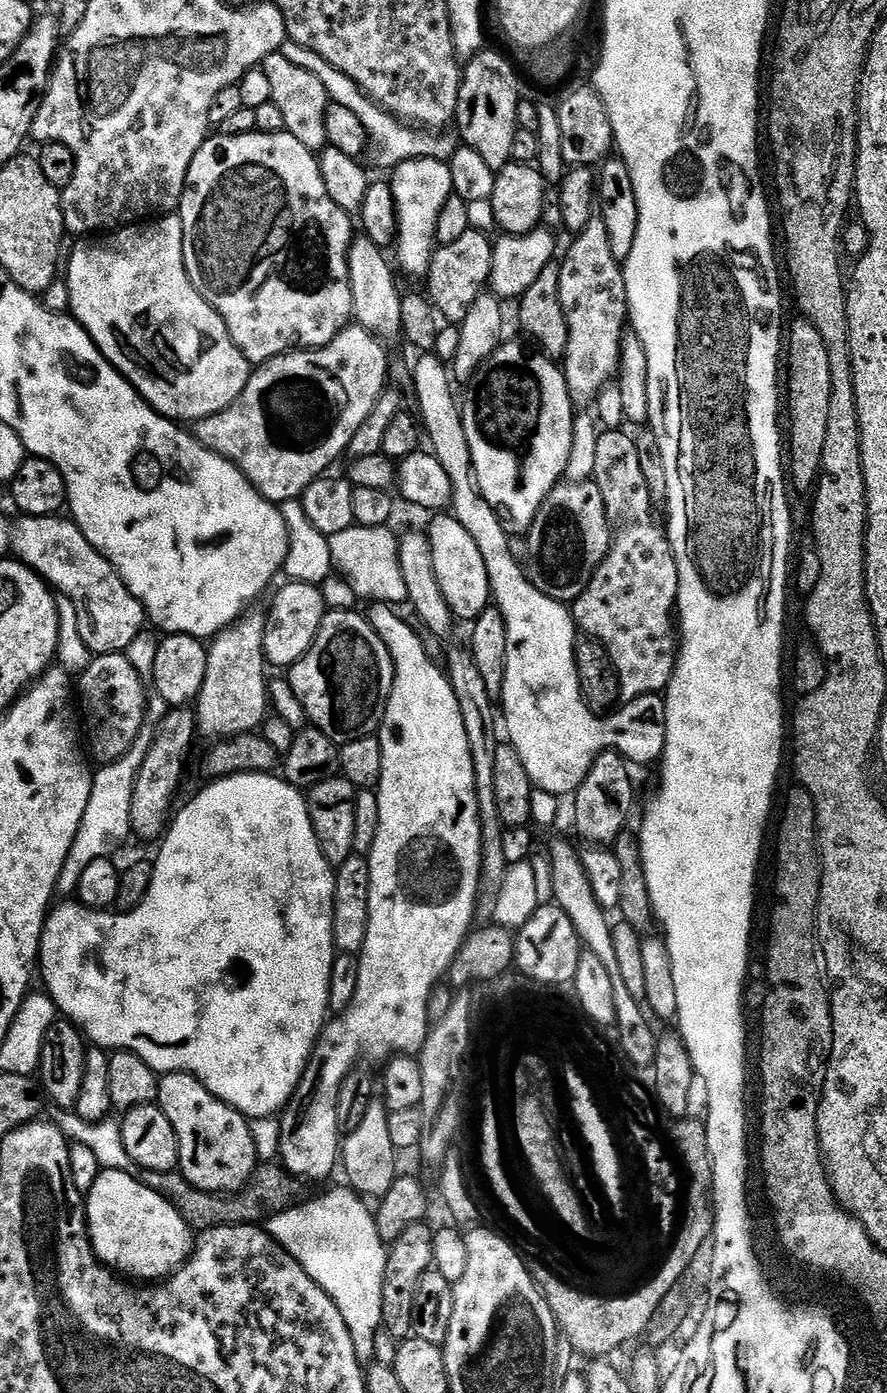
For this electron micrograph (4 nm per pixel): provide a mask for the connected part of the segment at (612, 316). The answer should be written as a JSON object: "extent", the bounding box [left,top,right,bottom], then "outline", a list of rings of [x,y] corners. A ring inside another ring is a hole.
{"extent":[560,214,630,406],"outline":[[[596,214],[593,215],[592,220],[586,223],[586,228],[582,230],[580,234],[575,235],[572,240],[573,244],[569,246],[568,253],[565,254],[564,260],[560,264],[560,305],[564,311],[564,321],[568,324],[568,341],[564,347],[564,354],[562,357],[562,367],[564,370],[564,377],[568,383],[568,393],[572,396],[573,405],[580,406],[580,404],[588,404],[600,391],[604,388],[604,383],[608,379],[615,377],[620,371],[620,344],[623,342],[626,335],[626,329],[624,329],[624,323],[628,320],[628,300],[630,300],[630,294],[626,290],[624,285],[624,274],[622,266],[619,261],[616,261],[614,254],[610,250],[610,238],[606,234],[606,222],[603,216]]]}

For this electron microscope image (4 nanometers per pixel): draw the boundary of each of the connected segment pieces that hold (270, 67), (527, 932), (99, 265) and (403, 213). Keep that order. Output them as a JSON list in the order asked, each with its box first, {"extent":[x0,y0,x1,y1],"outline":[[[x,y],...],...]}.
[{"extent":[262,51,330,150],"outline":[[[283,51],[266,57],[262,69],[270,80],[271,101],[282,110],[288,133],[298,138],[302,146],[313,150],[323,149],[328,144],[326,122],[330,107],[330,97],[326,86],[322,86],[322,82],[318,82],[318,78],[314,78],[310,70],[302,70],[302,66],[294,66],[294,62],[290,62],[290,58],[286,58]]]},{"extent":[515,902,582,985],"outline":[[[552,902],[537,905],[515,937],[515,967],[537,985],[554,982],[573,983],[577,976],[581,953],[582,943],[569,916]]]},{"extent":[66,214,254,422],"outline":[[[164,214],[159,218],[161,220],[152,218],[147,222],[137,223],[135,226],[121,226],[107,234],[97,235],[95,238],[81,239],[77,243],[80,245],[73,250],[72,257],[69,260],[67,257],[66,260],[66,268],[68,264],[68,304],[72,307],[70,309],[71,315],[88,331],[90,338],[96,343],[101,354],[136,387],[136,393],[155,412],[160,412],[169,420],[177,422],[205,420],[208,416],[226,410],[235,402],[238,394],[242,394],[246,382],[252,377],[254,368],[244,357],[242,350],[238,350],[238,346],[234,346],[234,342],[226,330],[226,322],[222,322],[222,318],[212,309],[210,302],[206,302],[206,298],[197,290],[194,282],[190,282],[184,261],[184,235],[182,234],[182,222],[179,215]]]},{"extent":[390,157,453,277],"outline":[[[422,157],[393,167],[390,176],[397,215],[398,262],[410,276],[425,277],[436,249],[437,216],[453,193],[453,179],[447,161]]]}]

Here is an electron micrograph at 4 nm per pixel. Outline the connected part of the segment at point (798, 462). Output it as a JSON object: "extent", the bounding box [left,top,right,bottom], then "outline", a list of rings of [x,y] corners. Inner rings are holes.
{"extent":[786,318,832,493],"outline":[[[799,318],[786,332],[786,452],[792,455],[790,460],[790,484],[800,492],[811,493],[815,489],[822,471],[822,450],[826,446],[826,426],[830,422],[830,398],[832,397],[832,371],[830,358],[826,350],[826,342],[822,342],[822,334],[807,318]]]}

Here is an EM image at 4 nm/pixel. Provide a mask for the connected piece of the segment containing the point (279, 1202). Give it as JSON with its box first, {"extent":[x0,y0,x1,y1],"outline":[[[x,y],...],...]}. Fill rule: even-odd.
{"extent":[138,1163,306,1230],"outline":[[[269,1163],[257,1171],[251,1185],[239,1194],[217,1194],[198,1190],[178,1170],[171,1172],[155,1172],[154,1170],[139,1169],[138,1179],[150,1190],[162,1194],[182,1214],[188,1227],[193,1230],[205,1228],[220,1228],[223,1224],[256,1224],[267,1222],[279,1212],[303,1204],[306,1199],[305,1181],[299,1176],[292,1175],[287,1168],[279,1163]]]}

